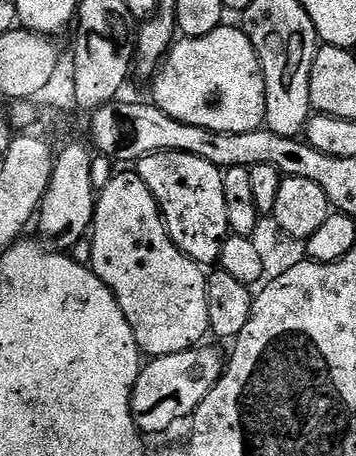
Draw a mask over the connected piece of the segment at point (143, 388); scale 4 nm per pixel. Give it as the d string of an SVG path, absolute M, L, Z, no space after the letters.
M196 348L177 352L169 356L151 358L140 369L137 384L131 393L131 411L135 427L140 434L163 434L170 426L178 424L182 418L190 419L195 409L209 396L211 389L217 384L225 369L224 355L215 350Z

